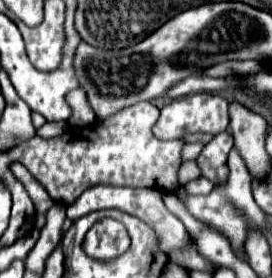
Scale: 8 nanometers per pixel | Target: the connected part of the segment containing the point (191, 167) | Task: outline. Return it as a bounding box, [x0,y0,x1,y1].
[178,161,202,185]

